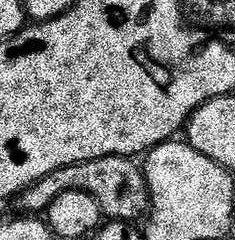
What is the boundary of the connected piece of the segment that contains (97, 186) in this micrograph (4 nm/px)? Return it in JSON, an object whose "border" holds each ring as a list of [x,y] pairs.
{"border":[[[103,157],[74,163],[70,167],[58,167],[58,171],[50,171],[50,175],[46,175],[20,194],[19,212],[24,215],[47,214],[54,199],[58,199],[58,195],[66,195],[66,191],[82,191],[90,195],[98,203],[101,214],[114,221],[139,222],[139,217],[141,220],[150,208],[148,184],[144,178],[143,168],[130,157]]]}

